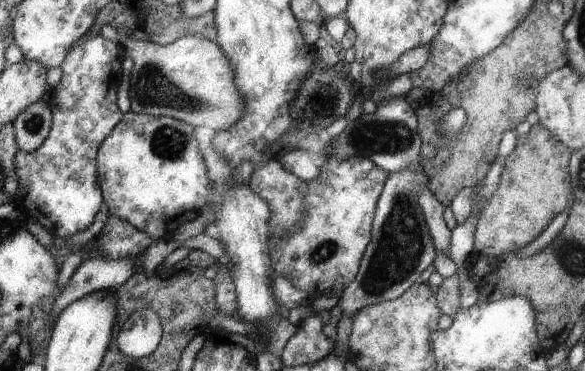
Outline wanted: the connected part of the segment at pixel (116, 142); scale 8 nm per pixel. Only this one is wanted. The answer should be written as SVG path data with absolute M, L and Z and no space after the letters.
M132 112L124 114L121 123L97 152L97 173L100 174L101 193L104 194L104 206L109 214L129 221L142 232L157 238L162 238L168 232L169 223L176 219L182 218L188 222L200 217L209 208L213 180L209 177L209 168L198 146L195 128L190 124L173 117Z

